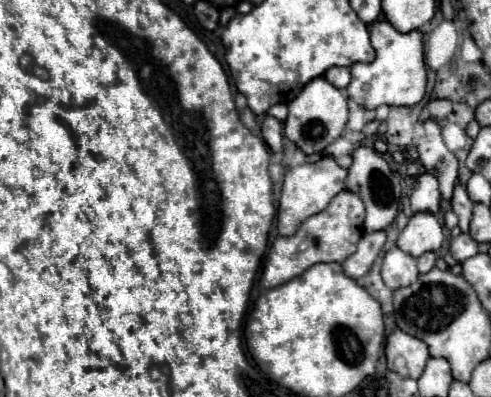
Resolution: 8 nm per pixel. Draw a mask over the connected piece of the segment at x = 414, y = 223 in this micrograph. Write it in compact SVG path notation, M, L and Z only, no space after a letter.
M414 214L398 236L398 246L414 258L426 252L438 252L442 246L442 228L434 214Z

